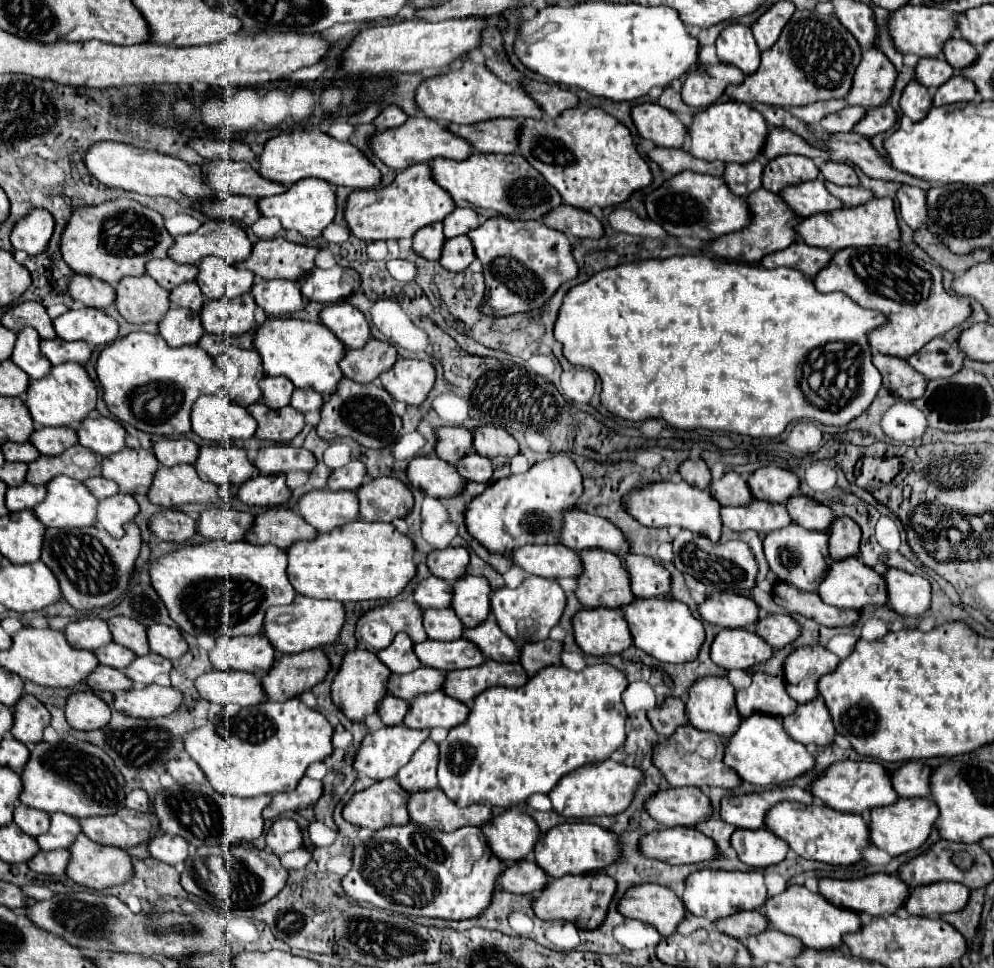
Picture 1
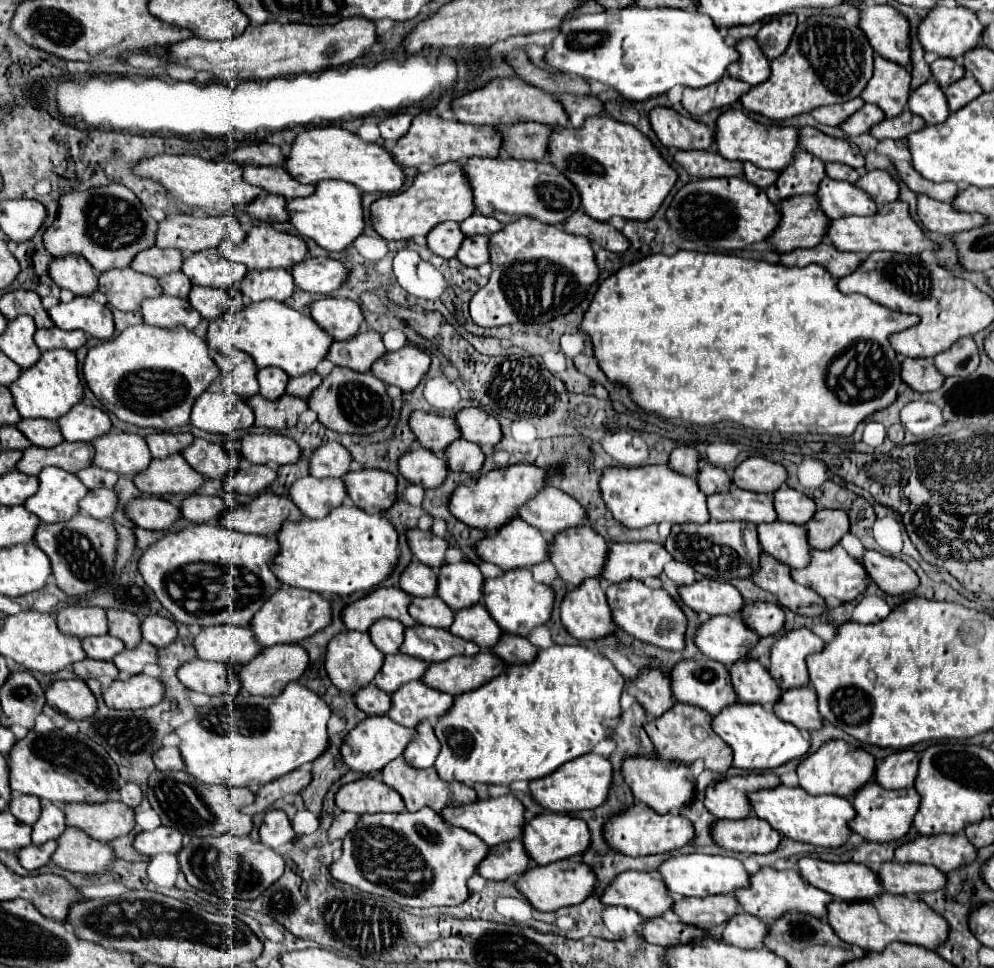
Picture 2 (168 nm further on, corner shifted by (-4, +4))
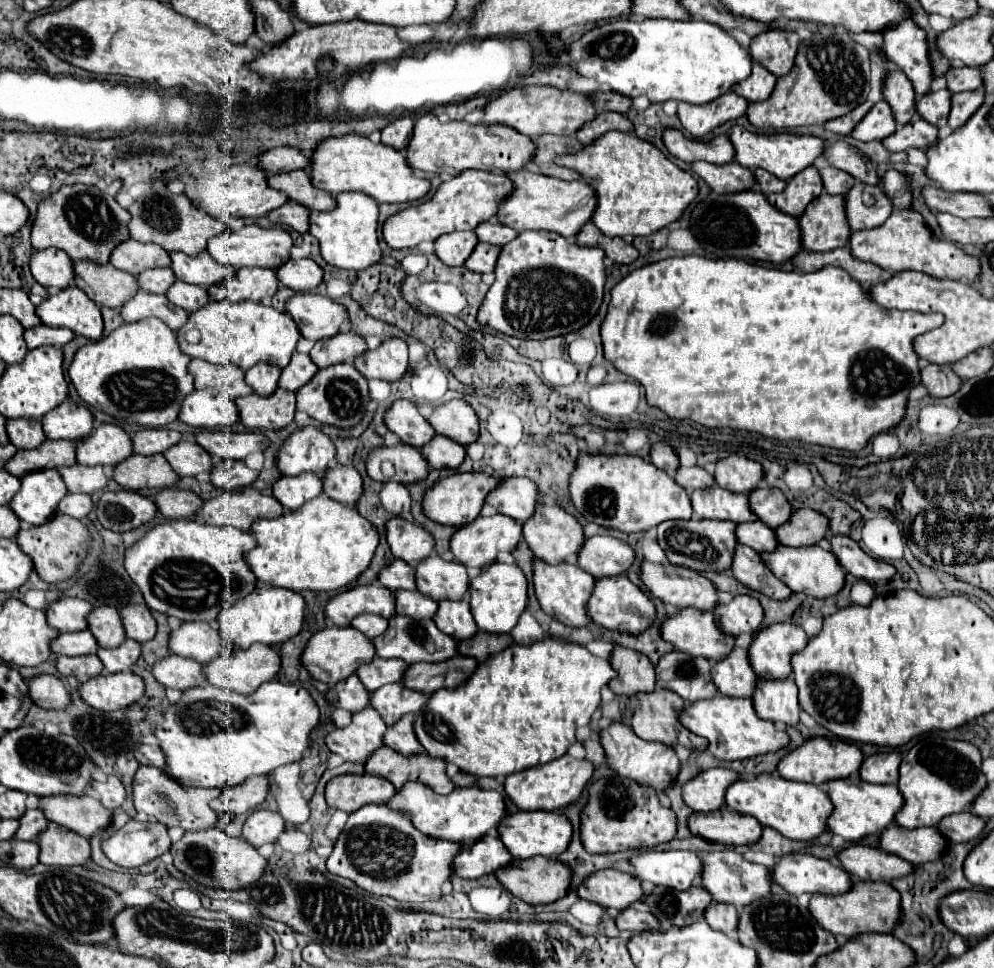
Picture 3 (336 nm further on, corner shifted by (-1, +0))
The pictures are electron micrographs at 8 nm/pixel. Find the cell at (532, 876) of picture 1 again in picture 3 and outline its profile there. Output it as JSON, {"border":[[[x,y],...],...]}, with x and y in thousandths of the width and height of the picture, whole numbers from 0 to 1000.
{"border":[[[495,858],[495,863],[489,863],[479,871],[465,871],[463,883],[455,887],[455,898],[457,898],[457,904],[461,906],[481,908],[485,904],[497,902],[503,896],[513,894],[513,889],[515,889],[515,883],[501,867],[499,858]]]}

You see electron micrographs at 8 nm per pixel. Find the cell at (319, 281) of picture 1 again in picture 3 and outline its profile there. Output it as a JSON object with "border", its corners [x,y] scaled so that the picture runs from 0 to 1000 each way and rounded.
{"border":[[[292,268],[284,272],[278,282],[280,290],[298,303],[318,299],[326,286],[326,280],[314,268]]]}

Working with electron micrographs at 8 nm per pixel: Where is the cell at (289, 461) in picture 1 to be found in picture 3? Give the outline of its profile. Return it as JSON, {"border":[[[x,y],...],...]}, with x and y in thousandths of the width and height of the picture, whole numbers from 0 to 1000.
{"border":[[[201,445],[197,447],[197,458],[211,470],[223,474],[245,474],[252,468],[264,466],[270,454],[262,447],[237,447],[237,445]]]}

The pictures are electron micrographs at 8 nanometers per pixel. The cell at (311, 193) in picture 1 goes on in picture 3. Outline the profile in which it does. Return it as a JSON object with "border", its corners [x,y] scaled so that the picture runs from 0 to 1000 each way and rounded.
{"border":[[[342,199],[338,204],[340,214],[336,218],[314,218],[312,222],[312,243],[322,249],[324,265],[330,274],[340,278],[366,280],[384,268],[384,257],[380,253],[380,210],[366,199]]]}

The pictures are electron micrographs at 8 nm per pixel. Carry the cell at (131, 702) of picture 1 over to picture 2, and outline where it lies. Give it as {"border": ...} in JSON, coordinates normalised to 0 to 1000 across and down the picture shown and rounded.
{"border":[[[134,697],[128,704],[114,704],[104,716],[108,730],[112,732],[148,732],[162,726],[166,720],[166,708],[150,697]]]}

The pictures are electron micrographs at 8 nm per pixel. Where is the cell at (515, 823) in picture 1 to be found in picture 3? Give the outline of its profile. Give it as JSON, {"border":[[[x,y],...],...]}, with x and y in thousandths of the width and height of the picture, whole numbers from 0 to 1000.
{"border":[[[421,807],[406,809],[406,815],[400,815],[398,821],[390,827],[390,836],[414,844],[414,852],[419,852],[427,863],[459,871],[477,871],[493,856],[501,854],[509,842],[507,825],[501,817],[489,817],[483,813],[459,813],[451,821],[441,821],[435,817],[435,813]]]}

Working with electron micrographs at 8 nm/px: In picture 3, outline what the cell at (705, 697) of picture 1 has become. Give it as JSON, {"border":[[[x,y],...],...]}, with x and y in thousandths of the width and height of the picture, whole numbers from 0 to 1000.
{"border":[[[682,670],[664,679],[660,701],[664,710],[682,716],[688,724],[716,722],[722,716],[714,699],[714,683],[684,675]]]}

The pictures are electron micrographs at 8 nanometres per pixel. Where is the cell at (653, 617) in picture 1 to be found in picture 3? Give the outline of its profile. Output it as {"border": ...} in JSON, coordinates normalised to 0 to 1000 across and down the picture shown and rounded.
{"border":[[[618,594],[612,598],[600,598],[590,631],[598,644],[602,644],[610,650],[620,650],[620,652],[628,652],[628,654],[644,654],[652,646],[656,646],[660,639],[660,629],[658,629],[656,621],[650,617],[650,613],[646,613],[628,594]]]}

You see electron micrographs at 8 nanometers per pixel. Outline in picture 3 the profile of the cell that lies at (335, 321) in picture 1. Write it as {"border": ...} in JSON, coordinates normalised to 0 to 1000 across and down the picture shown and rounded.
{"border":[[[298,303],[288,311],[286,321],[296,330],[302,346],[306,348],[298,357],[303,365],[311,365],[316,352],[338,346],[350,327],[346,315],[320,303]]]}

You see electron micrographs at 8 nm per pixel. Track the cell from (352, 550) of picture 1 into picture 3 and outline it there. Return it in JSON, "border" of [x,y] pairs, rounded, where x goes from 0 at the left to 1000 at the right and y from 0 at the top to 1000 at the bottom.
{"border":[[[318,513],[306,520],[306,524],[286,528],[276,536],[258,536],[252,544],[252,551],[258,555],[258,565],[247,569],[247,582],[254,586],[260,602],[294,611],[338,611],[352,604],[370,586],[380,563],[378,546],[358,526],[352,526],[330,513]]]}

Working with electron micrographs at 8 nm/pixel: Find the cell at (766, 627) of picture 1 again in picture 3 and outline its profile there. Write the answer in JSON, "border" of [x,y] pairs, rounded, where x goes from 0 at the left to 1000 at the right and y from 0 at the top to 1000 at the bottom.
{"border":[[[740,615],[732,623],[722,623],[718,627],[720,646],[724,646],[724,652],[730,652],[730,656],[744,656],[744,654],[761,654],[765,650],[769,631],[763,623],[763,619],[755,615]]]}

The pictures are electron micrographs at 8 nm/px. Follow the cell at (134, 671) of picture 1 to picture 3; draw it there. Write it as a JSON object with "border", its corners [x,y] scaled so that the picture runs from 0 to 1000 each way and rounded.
{"border":[[[127,660],[121,668],[99,670],[97,677],[101,679],[101,683],[105,685],[105,691],[109,695],[129,693],[137,685],[137,681],[141,679],[141,664],[137,664],[135,660]]]}

